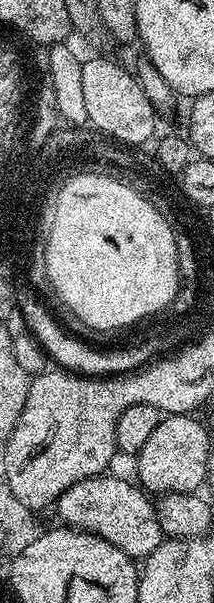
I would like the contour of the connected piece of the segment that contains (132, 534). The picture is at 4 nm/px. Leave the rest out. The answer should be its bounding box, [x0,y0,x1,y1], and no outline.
[52,472,164,560]

